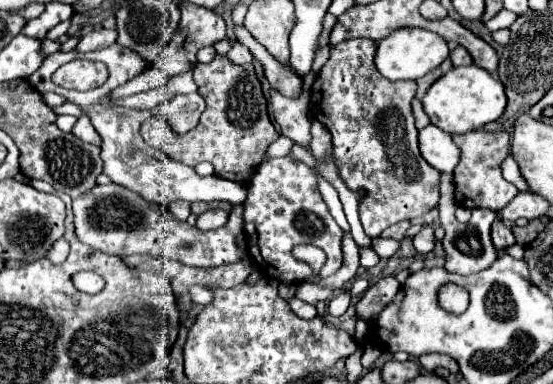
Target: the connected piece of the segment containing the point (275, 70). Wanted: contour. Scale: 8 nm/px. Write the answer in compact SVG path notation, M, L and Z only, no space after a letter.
M235 25L235 37L237 37L237 41L241 41L243 45L247 45L251 49L251 53L255 55L257 61L263 63L265 77L269 79L271 87L281 91L285 97L299 97L301 95L301 79L297 75L293 75L287 67L283 67L277 59L273 59L267 53L267 49L263 45L259 45L243 25Z

